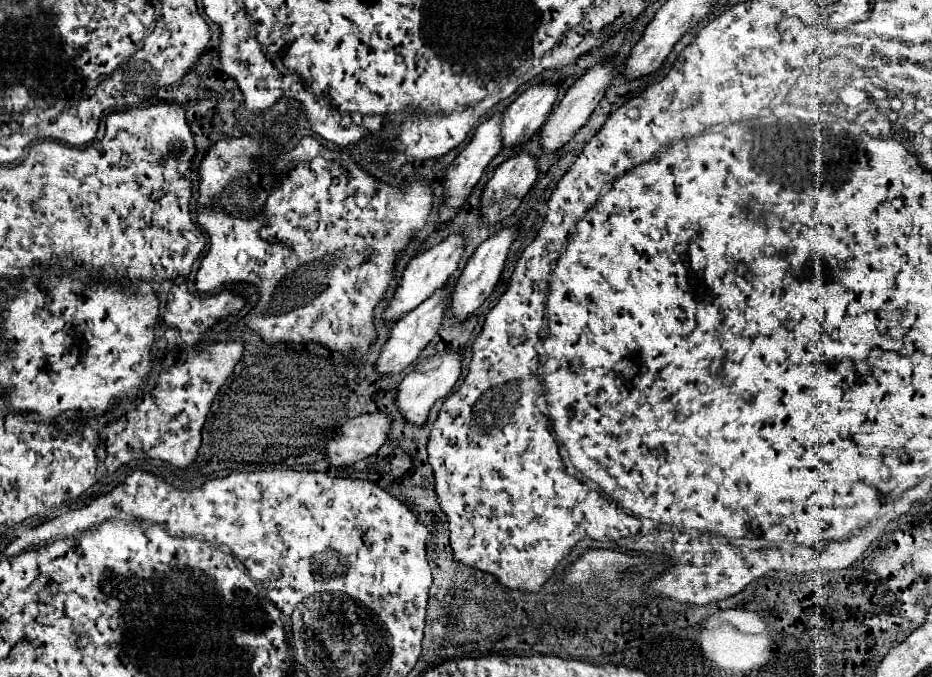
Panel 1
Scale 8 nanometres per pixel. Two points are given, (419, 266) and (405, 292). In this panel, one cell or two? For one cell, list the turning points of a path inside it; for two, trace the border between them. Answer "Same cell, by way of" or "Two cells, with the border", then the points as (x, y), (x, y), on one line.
Same cell, by way of (418, 279)

